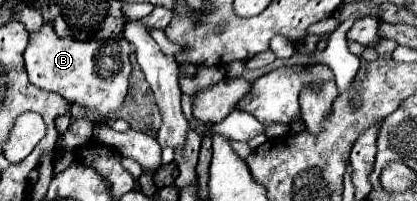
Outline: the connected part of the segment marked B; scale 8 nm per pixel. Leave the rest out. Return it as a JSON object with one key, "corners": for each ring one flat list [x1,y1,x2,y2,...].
{"corners":[[45,22,41,32,33,32,29,36,29,44,25,50,25,66,27,66,27,74,33,86,47,90,47,92,55,92,73,104,85,106,87,112,99,114,101,116,99,124,103,124,105,118,111,118,113,112,123,104,123,98,129,88,129,74,131,74,129,42,123,36,119,36,119,40,87,40,87,42,61,38,55,34,51,22]]}

